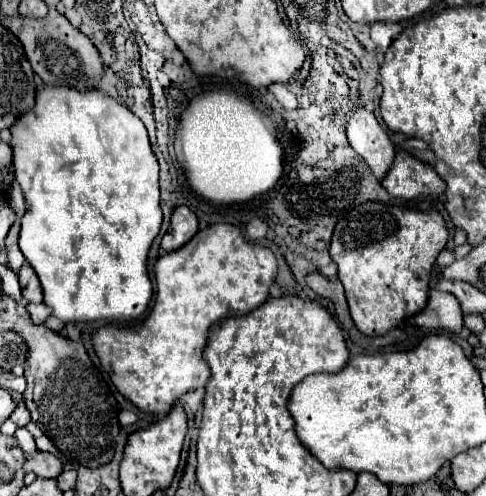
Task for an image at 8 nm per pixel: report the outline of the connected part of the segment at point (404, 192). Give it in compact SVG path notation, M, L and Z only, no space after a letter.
M397 149L393 167L381 183L393 197L401 197L405 201L429 195L439 197L447 187L429 163L423 163L401 149Z

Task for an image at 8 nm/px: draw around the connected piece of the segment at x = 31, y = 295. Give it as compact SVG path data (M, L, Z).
M25 263L19 271L19 283L23 289L23 297L27 303L41 303L43 301L43 289L39 283L37 273L33 271L33 267L29 263Z

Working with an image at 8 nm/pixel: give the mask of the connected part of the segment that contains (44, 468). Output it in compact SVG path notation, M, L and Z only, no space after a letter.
M35 451L29 457L25 469L33 471L37 477L51 477L51 479L55 479L63 471L63 463L55 455L51 455L51 453Z

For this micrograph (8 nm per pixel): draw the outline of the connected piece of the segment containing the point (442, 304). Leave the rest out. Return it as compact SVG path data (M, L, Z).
M431 289L429 299L427 299L427 309L431 309L435 313L435 317L439 319L437 329L445 329L445 331L451 331L451 333L461 331L463 311L461 311L459 301L453 295Z

